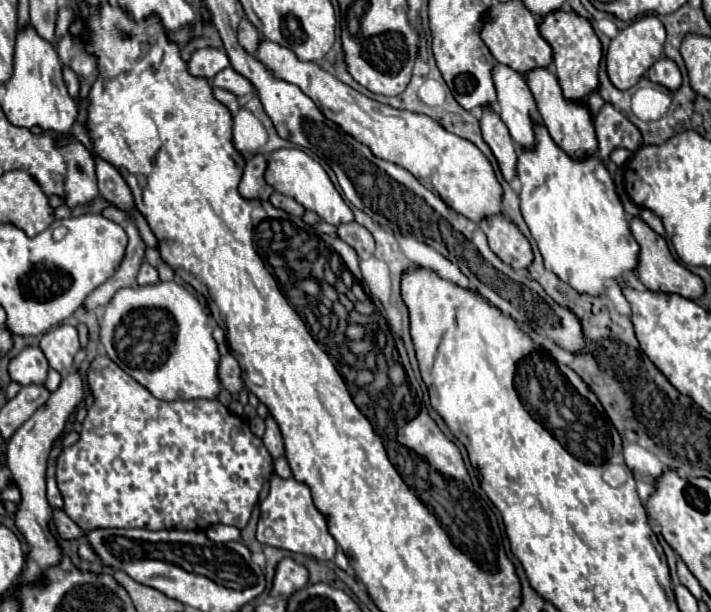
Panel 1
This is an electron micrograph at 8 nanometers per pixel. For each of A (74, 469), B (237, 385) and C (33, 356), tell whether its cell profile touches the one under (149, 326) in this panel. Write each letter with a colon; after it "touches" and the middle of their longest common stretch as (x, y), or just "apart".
A: touches (147, 388)
B: touches (218, 374)
C: apart

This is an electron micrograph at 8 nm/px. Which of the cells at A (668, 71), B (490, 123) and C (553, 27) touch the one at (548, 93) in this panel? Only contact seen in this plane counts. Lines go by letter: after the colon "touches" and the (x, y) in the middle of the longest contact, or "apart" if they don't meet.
A: apart
B: apart
C: touches (562, 90)

